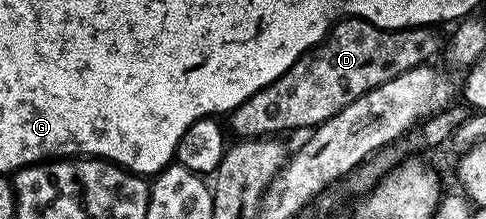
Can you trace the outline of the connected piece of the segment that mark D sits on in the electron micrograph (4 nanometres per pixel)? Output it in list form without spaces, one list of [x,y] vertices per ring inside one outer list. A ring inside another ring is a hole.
[[[351,16],[349,18],[343,18],[334,27],[330,29],[330,33],[326,35],[325,40],[318,44],[315,48],[310,49],[295,62],[288,70],[284,70],[284,74],[280,74],[280,78],[276,78],[276,82],[272,82],[268,86],[264,86],[260,90],[256,90],[256,94],[252,94],[252,98],[248,98],[244,102],[240,102],[240,106],[236,106],[231,112],[228,113],[228,120],[230,120],[229,131],[235,132],[235,137],[244,140],[257,140],[259,138],[274,138],[279,134],[286,134],[282,132],[290,132],[293,128],[306,128],[305,130],[313,130],[318,127],[319,124],[323,124],[328,118],[332,118],[336,114],[340,114],[340,110],[344,110],[344,106],[352,106],[352,102],[356,102],[356,98],[360,98],[364,94],[368,94],[368,90],[376,90],[376,86],[384,86],[384,82],[392,82],[400,74],[404,74],[408,70],[413,68],[421,68],[429,65],[430,60],[438,51],[440,53],[444,48],[444,36],[442,38],[441,32],[434,26],[423,26],[421,28],[381,28],[376,26],[372,22],[362,20],[358,16]]]

